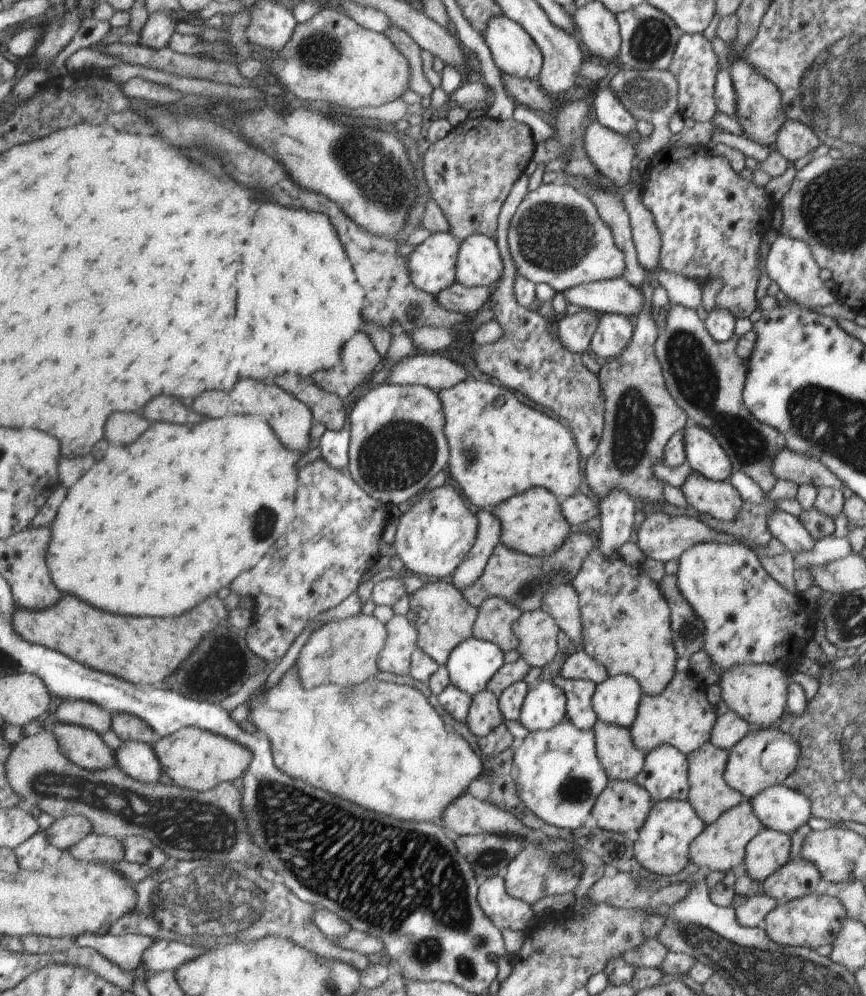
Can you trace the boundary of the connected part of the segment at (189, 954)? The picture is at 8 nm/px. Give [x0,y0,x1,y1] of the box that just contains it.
[141,940,205,976]

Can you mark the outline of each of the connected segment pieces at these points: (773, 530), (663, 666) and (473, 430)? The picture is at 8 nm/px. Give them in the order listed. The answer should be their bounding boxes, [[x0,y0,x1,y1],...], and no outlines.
[[767,511,815,553],[571,548,676,695],[437,375,581,509]]

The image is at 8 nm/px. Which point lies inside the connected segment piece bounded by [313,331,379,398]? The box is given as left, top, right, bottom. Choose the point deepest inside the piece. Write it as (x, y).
(359, 359)

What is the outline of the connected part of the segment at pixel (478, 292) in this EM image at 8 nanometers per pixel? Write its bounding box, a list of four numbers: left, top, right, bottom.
[435,282,491,316]

